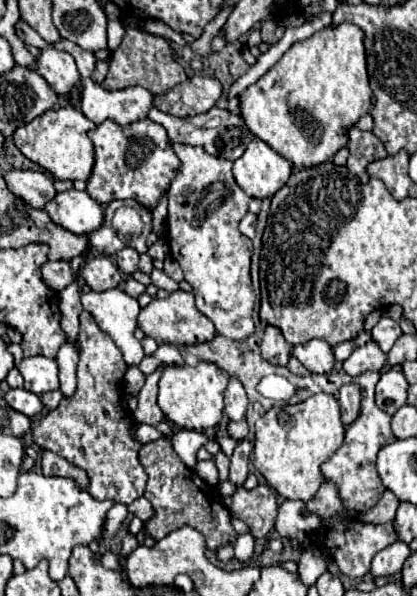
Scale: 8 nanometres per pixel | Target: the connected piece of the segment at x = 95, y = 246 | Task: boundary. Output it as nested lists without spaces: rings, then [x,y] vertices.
[[[105,213],[103,225],[89,235],[91,251],[101,253],[101,255],[115,255],[115,253],[121,249],[121,241],[117,241],[117,235],[111,233],[111,231],[113,231],[113,227],[111,227],[111,217],[113,217],[111,213]]]

